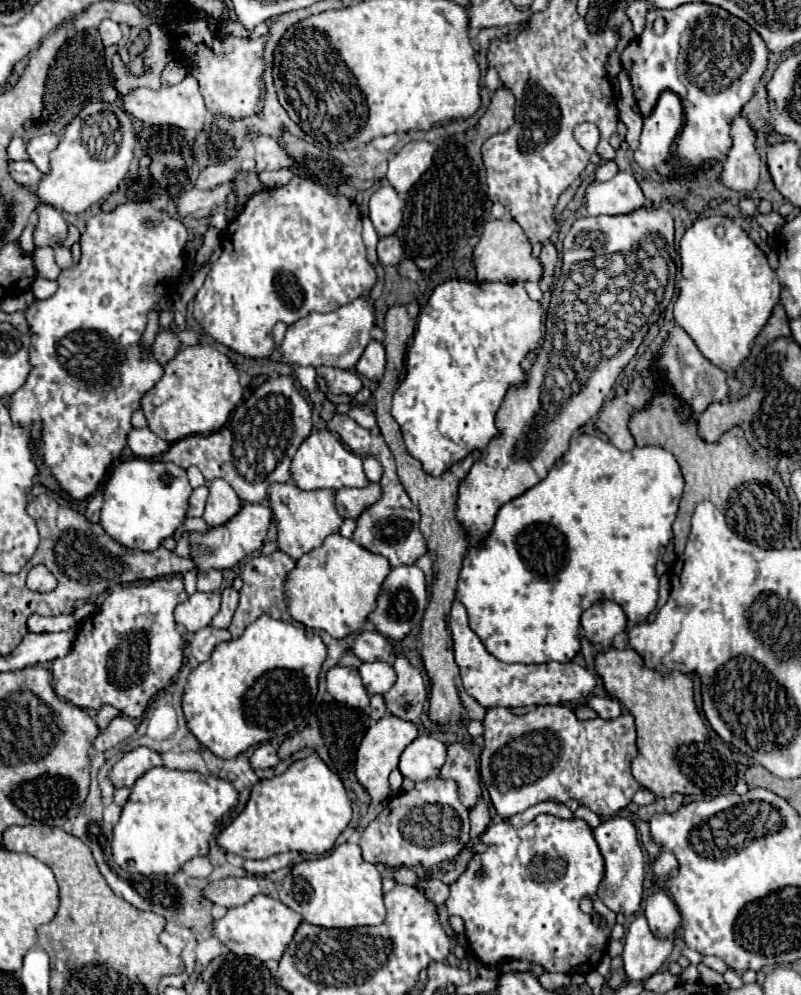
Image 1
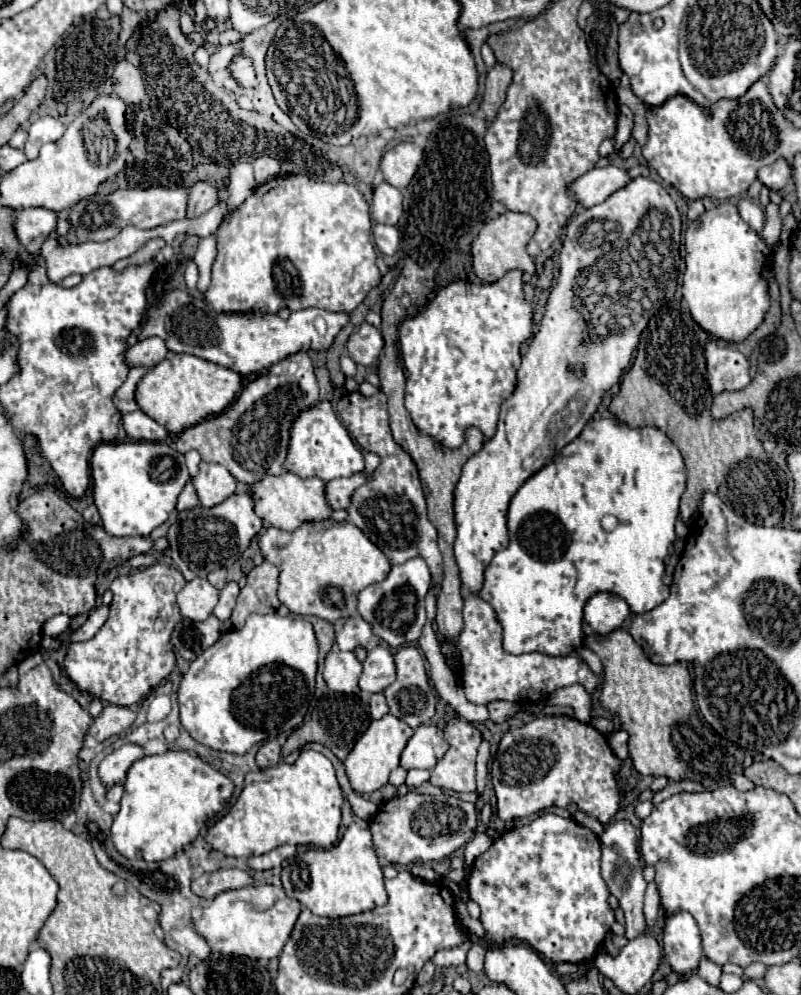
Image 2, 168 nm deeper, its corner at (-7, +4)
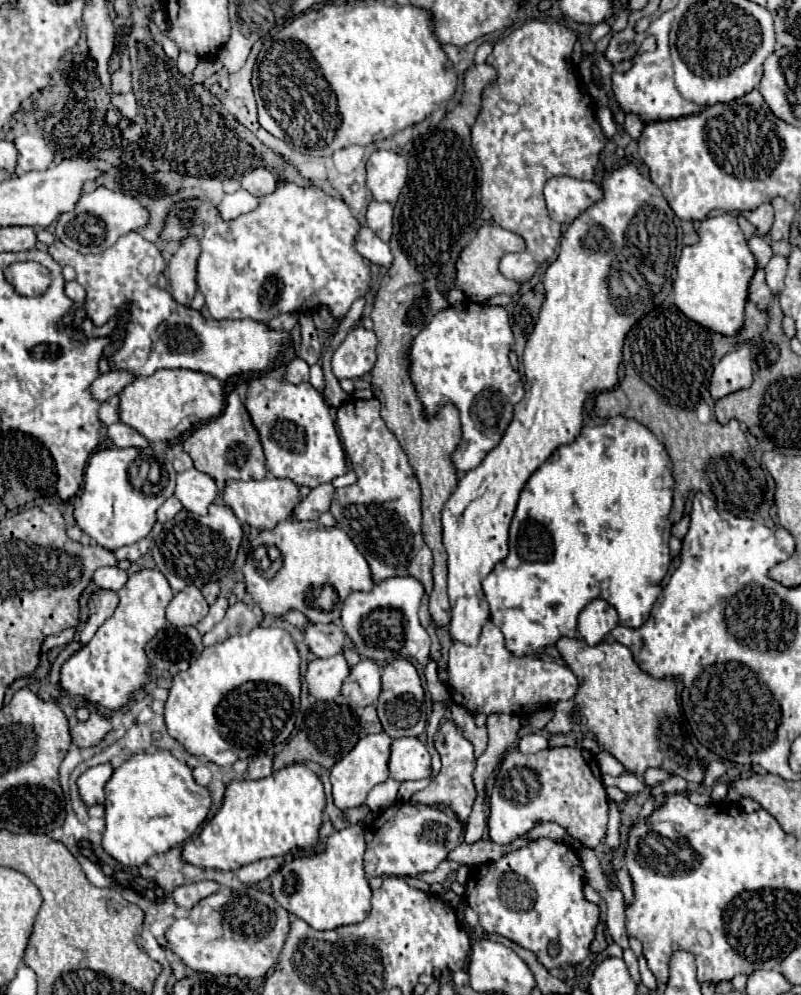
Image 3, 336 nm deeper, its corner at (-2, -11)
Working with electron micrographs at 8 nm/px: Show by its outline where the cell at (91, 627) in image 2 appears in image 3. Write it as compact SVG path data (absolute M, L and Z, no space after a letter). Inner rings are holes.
M97 589L95 593L91 593L91 597L89 597L89 601L87 601L89 619L87 619L85 627L83 627L81 633L79 633L83 645L95 635L95 631L99 629L99 625L101 625L105 619L109 619L109 617L113 615L117 603L119 603L117 591L111 591L111 589Z

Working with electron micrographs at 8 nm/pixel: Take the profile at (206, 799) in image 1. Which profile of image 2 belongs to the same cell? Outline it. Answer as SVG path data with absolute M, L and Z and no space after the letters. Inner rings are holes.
M170 750L160 756L144 756L132 764L124 782L120 812L112 824L114 846L130 860L168 860L198 838L208 818L218 814L222 804L228 802L232 794L232 780L198 756L190 756L184 750Z

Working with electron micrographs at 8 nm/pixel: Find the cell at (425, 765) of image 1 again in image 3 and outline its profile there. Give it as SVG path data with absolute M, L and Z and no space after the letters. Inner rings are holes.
M395 739L391 743L389 757L389 777L395 781L415 781L431 775L431 755L427 747L415 739Z

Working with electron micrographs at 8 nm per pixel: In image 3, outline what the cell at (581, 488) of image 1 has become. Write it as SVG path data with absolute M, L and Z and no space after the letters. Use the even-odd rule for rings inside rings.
M609 417L603 425L595 427L583 427L579 433L579 439L575 439L569 445L561 445L527 481L527 485L521 491L521 499L515 511L515 517L511 521L511 533L509 533L509 555L501 563L495 565L495 569L487 575L483 581L483 591L491 607L491 621L501 629L505 635L507 647L517 655L541 655L547 645L555 645L561 637L575 637L575 621L581 613L581 607L589 603L589 599L601 597L609 605L613 605L619 613L619 625L639 629L651 615L653 603L661 593L661 579L665 577L669 565L671 565L671 551L669 551L669 537L671 537L671 521L669 521L669 509L671 509L671 495L673 495L673 467L671 459L665 451L665 447L659 443L659 439L641 423L627 417Z

